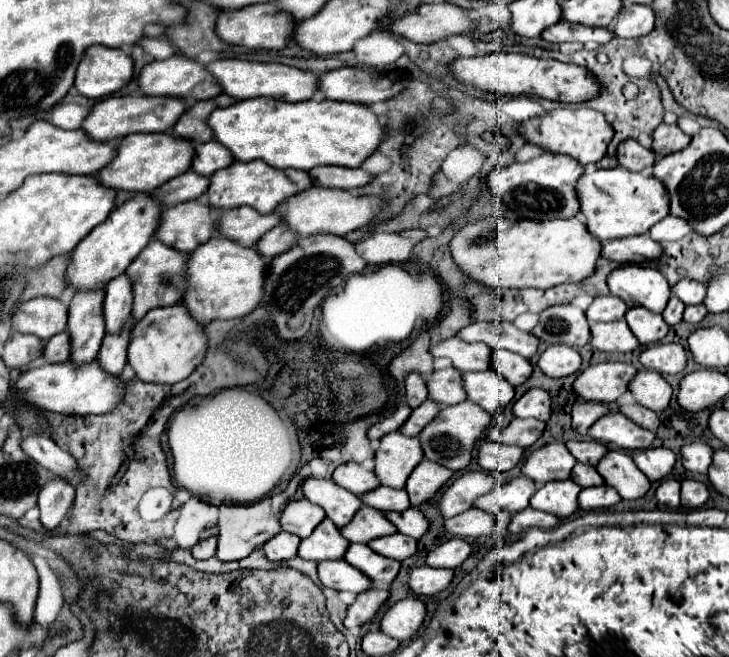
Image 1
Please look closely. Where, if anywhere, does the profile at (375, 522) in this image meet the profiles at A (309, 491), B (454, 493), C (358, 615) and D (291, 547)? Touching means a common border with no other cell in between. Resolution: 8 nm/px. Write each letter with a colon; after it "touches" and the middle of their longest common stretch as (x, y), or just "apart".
A: touches (351, 518)
B: apart
C: apart
D: apart

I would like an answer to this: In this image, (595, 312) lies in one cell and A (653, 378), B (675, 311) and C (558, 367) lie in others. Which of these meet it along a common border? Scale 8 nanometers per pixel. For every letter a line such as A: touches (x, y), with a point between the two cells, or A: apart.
A: apart
B: apart
C: apart

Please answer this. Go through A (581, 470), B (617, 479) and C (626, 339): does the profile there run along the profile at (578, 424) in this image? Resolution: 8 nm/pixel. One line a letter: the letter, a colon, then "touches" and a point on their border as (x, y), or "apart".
A: apart
B: apart
C: apart

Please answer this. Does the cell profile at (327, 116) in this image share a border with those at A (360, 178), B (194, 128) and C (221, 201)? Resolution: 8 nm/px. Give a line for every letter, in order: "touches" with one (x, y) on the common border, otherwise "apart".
A: touches (334, 165)
B: touches (210, 114)
C: touches (271, 165)

